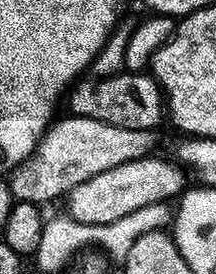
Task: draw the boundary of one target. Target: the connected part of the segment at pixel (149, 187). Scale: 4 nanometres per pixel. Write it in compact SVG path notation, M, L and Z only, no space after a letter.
M155 158L129 161L125 165L117 165L117 169L105 169L105 173L89 177L89 181L81 181L81 185L77 185L77 189L73 189L65 197L66 214L89 225L105 225L119 220L120 217L126 217L128 213L133 213L145 205L167 203L171 198L174 200L182 196L188 186L188 176L174 162L166 163L163 159Z

